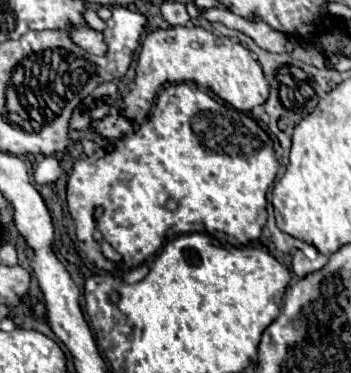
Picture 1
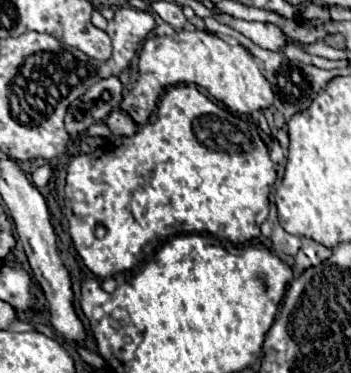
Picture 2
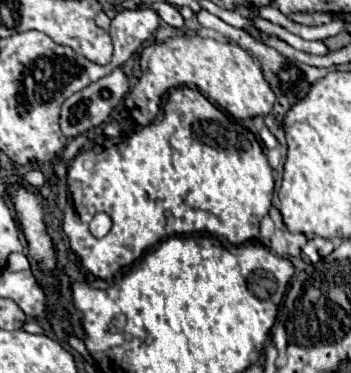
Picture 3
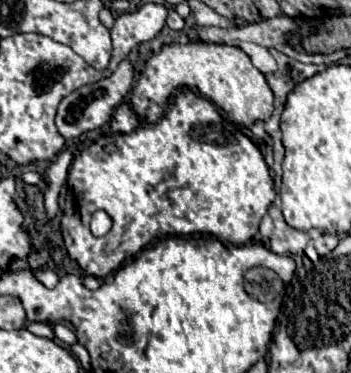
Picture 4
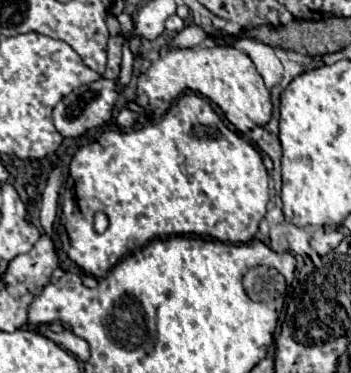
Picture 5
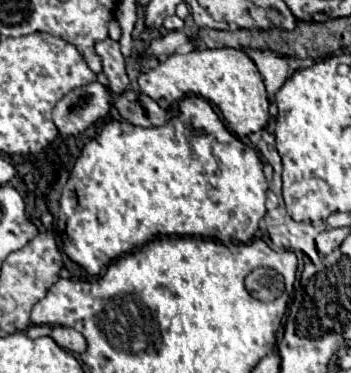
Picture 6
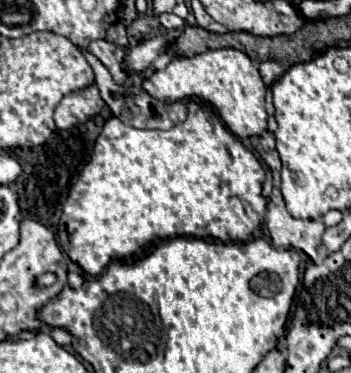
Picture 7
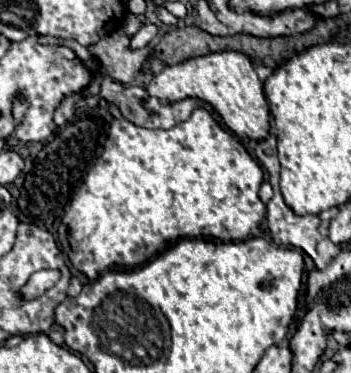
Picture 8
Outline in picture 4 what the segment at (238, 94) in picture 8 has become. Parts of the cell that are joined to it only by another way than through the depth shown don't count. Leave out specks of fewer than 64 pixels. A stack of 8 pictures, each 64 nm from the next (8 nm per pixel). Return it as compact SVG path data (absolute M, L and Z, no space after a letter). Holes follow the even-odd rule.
M194 40L186 44L166 44L160 48L160 52L148 56L140 80L130 92L130 106L136 112L138 120L142 124L154 124L160 120L170 94L180 86L198 88L202 96L212 100L230 116L230 120L242 126L250 126L254 120L268 120L274 110L274 94L270 92L270 86L262 72L252 64L250 56L244 50L228 44Z

